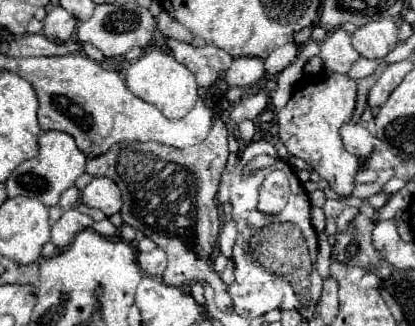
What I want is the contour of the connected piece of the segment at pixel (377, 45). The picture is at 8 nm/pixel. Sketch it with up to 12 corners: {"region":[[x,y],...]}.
{"region":[[379,19],[357,27],[353,47],[383,59],[397,43],[397,25]]}

